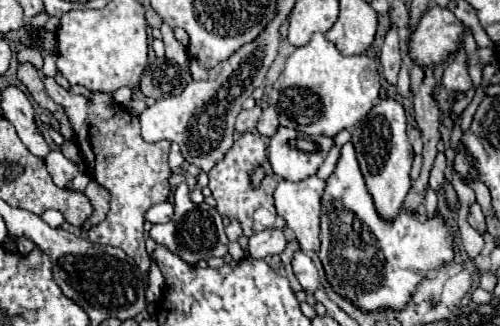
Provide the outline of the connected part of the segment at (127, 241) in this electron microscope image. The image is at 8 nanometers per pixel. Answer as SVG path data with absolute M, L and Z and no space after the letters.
M43 76L45 90L53 102L61 104L67 120L75 132L81 156L87 164L87 172L109 192L109 212L99 226L87 232L87 238L95 244L119 246L127 256L135 260L139 270L149 272L151 260L145 250L145 214L151 206L167 202L171 196L171 168L167 162L169 144L149 144L141 138L139 118L127 108L119 106L111 94L95 92L93 98L75 96L63 90L55 78Z

